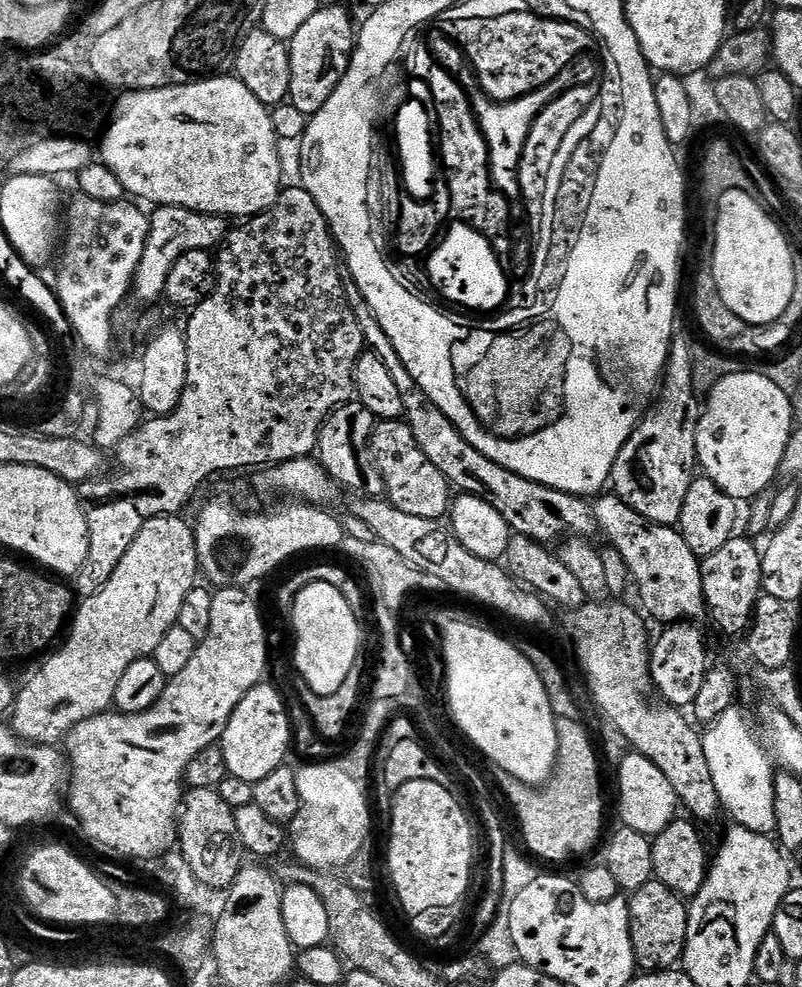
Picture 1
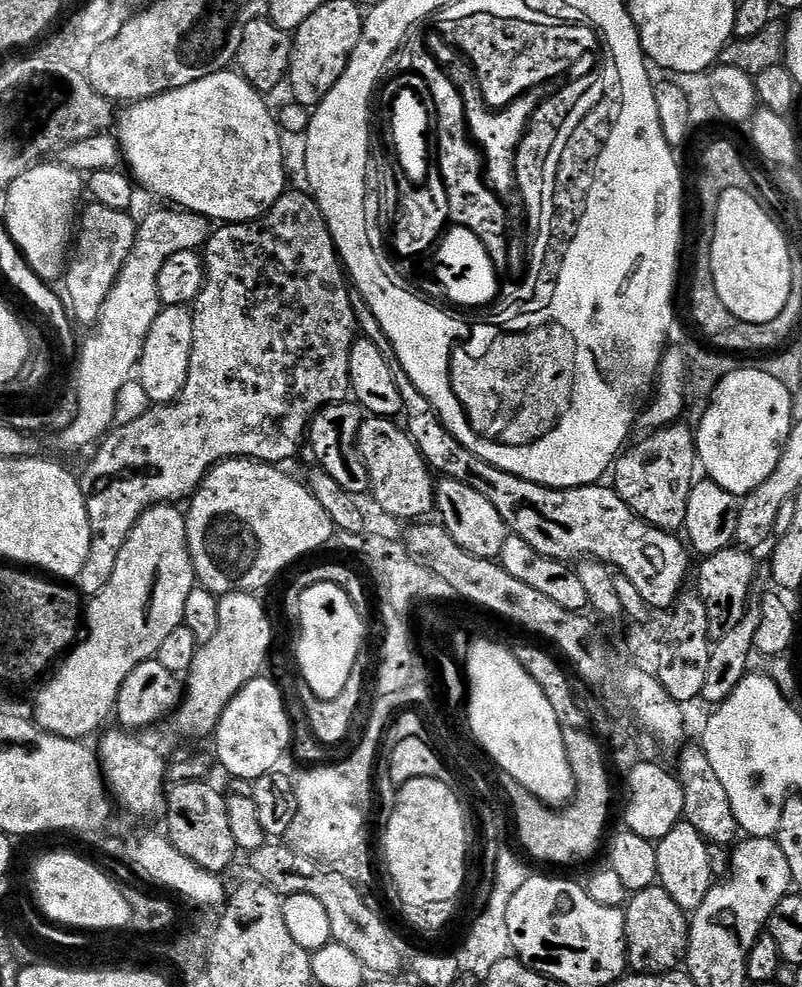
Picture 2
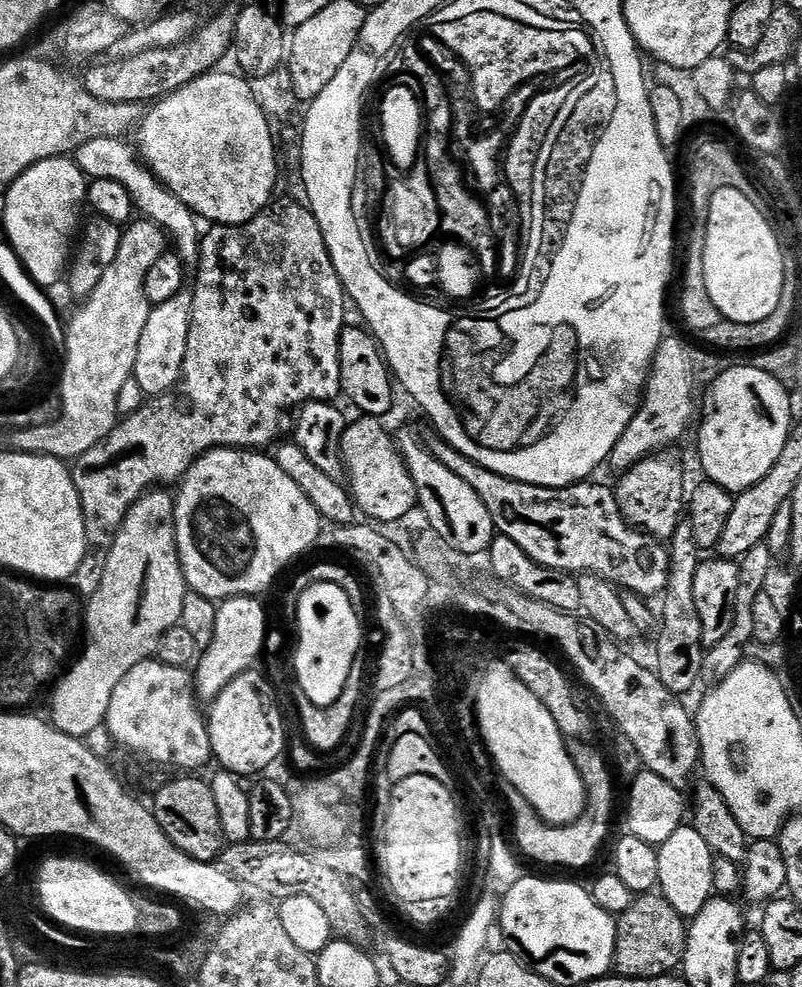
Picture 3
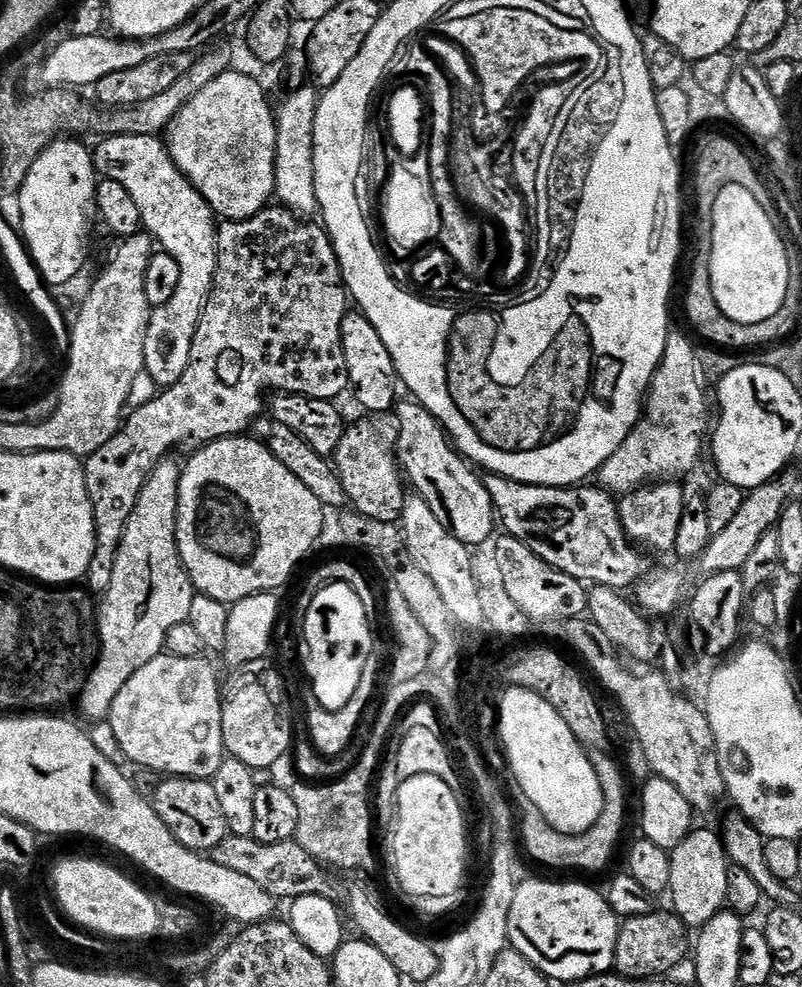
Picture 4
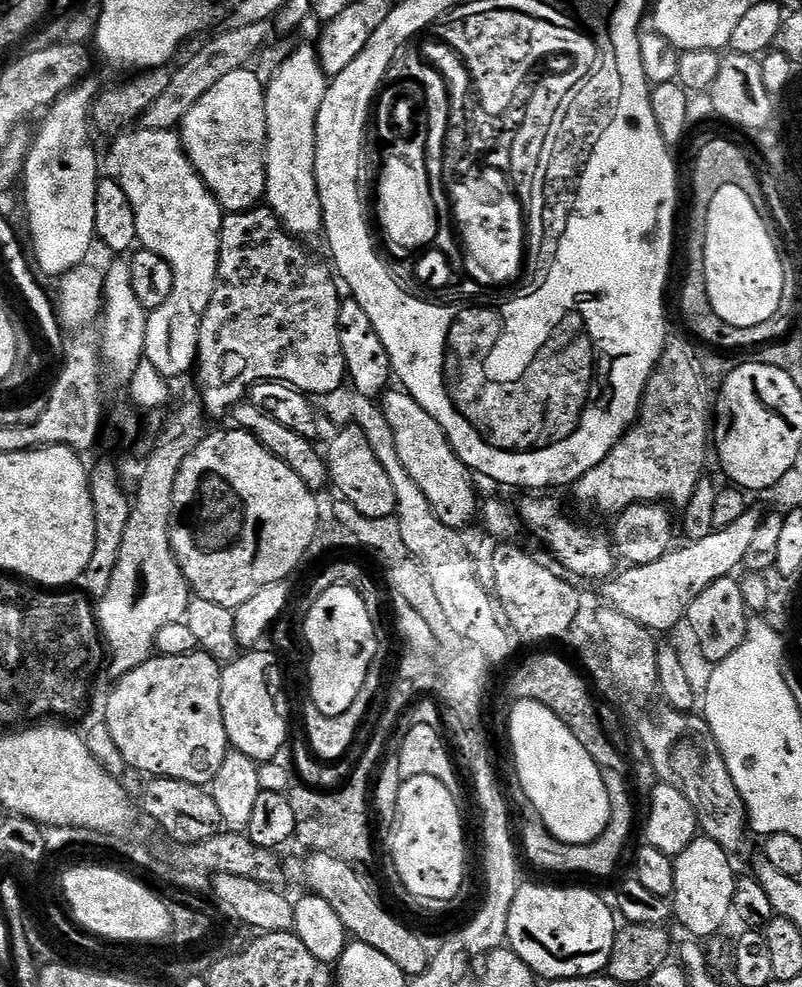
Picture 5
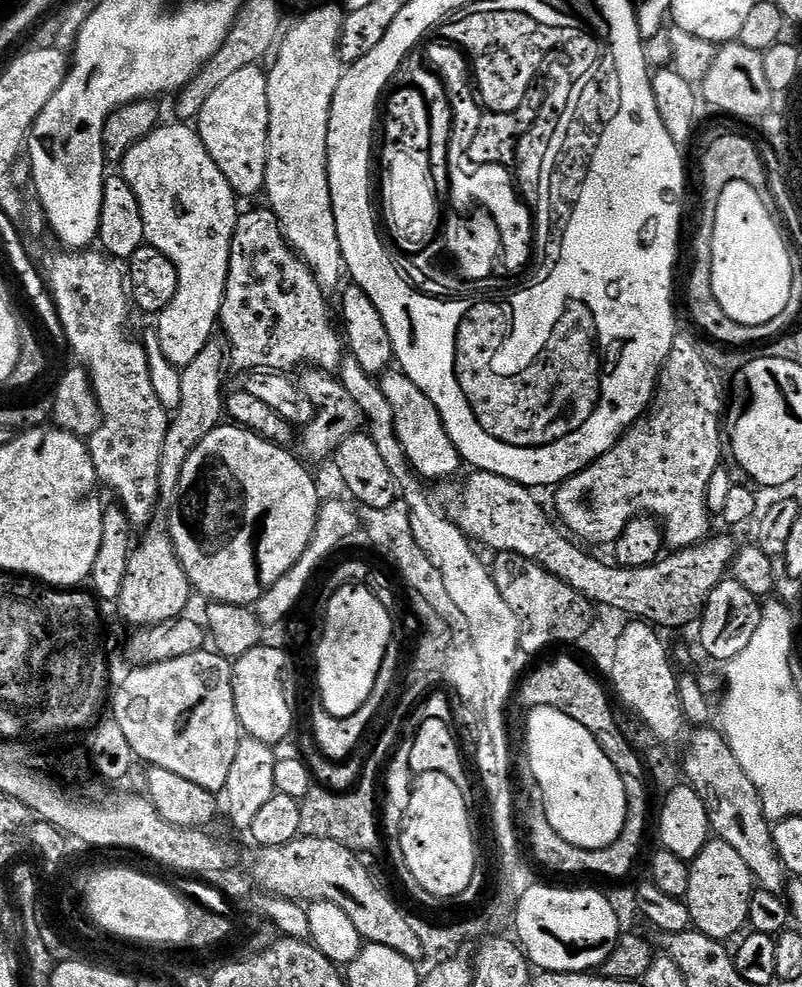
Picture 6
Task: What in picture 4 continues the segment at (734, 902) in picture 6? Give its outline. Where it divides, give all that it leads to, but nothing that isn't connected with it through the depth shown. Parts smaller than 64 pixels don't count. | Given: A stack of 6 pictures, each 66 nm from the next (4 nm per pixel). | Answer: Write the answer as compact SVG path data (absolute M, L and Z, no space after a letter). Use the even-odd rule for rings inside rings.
M697 827L678 847L671 849L670 882L667 891L672 892L672 904L677 916L689 929L699 930L708 924L727 905L727 870L730 865L724 852L724 842L708 828Z

